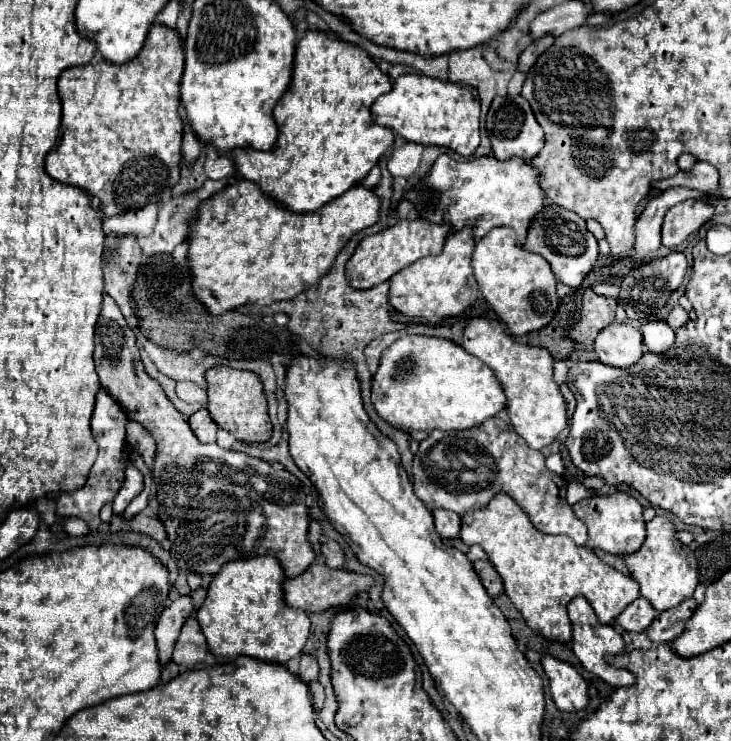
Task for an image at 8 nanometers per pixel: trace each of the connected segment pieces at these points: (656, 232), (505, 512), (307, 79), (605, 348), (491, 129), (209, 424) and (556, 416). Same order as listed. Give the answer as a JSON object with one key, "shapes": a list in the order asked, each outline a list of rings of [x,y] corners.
{"shapes":[[[[672,187],[662,191],[658,197],[650,199],[644,213],[636,221],[636,227],[634,227],[636,243],[630,255],[640,261],[646,261],[660,247],[660,229],[662,229],[662,219],[666,211],[676,203],[682,203],[688,199],[708,199],[708,195],[702,195],[702,191],[696,191],[696,189]]],[[[498,493],[484,509],[466,511],[460,519],[462,519],[460,539],[466,545],[474,545],[476,543],[476,545],[480,545],[486,551],[490,563],[494,565],[494,569],[502,577],[506,595],[510,597],[514,607],[522,613],[522,617],[528,623],[528,627],[532,627],[536,633],[544,635],[550,641],[568,643],[572,639],[572,623],[568,619],[566,605],[576,595],[584,595],[590,601],[592,609],[596,611],[598,619],[602,623],[612,623],[620,615],[620,611],[626,605],[630,605],[634,599],[638,599],[638,595],[640,595],[638,583],[632,577],[628,577],[628,575],[616,571],[614,567],[606,565],[588,547],[578,547],[566,535],[546,535],[546,533],[534,531],[534,527],[530,527],[530,519],[526,519],[526,515],[522,515],[522,509],[516,507],[514,499],[510,499],[506,493]]],[[[308,31],[296,47],[292,85],[274,107],[274,121],[278,127],[278,139],[274,147],[269,151],[234,149],[230,157],[236,163],[236,171],[244,179],[258,183],[264,195],[268,195],[276,203],[282,203],[290,211],[306,213],[322,207],[330,199],[336,199],[350,187],[358,185],[378,163],[382,153],[386,153],[394,145],[394,133],[386,127],[380,127],[378,123],[372,123],[370,115],[370,105],[382,93],[390,91],[390,87],[392,83],[388,75],[378,69],[378,65],[364,49],[334,39],[328,33]]],[[[608,325],[594,339],[596,361],[612,367],[630,367],[642,357],[642,335],[630,325]]],[[[496,97],[486,117],[486,129],[494,157],[502,161],[510,157],[520,157],[524,161],[530,161],[544,147],[544,131],[538,125],[536,117],[532,115],[532,109],[524,97]]],[[[206,409],[196,411],[190,419],[188,419],[190,429],[194,431],[194,435],[202,441],[202,443],[216,443],[216,423],[210,419],[210,413]]],[[[477,317],[468,321],[460,345],[470,355],[478,357],[484,365],[488,365],[500,381],[506,393],[506,411],[512,429],[526,441],[530,449],[548,447],[556,439],[556,435],[566,427],[564,397],[560,395],[560,389],[552,379],[552,355],[546,349],[528,347],[514,341],[506,331],[502,331],[500,321],[487,317]]]]}

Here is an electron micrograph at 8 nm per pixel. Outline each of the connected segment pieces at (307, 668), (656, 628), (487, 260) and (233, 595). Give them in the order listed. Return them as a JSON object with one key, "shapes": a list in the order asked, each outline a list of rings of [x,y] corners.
{"shapes":[[[[302,655],[300,659],[300,669],[298,669],[298,677],[304,681],[304,683],[314,683],[318,679],[318,661],[310,655]]],[[[688,597],[678,607],[658,613],[658,617],[646,629],[648,639],[654,641],[654,643],[674,641],[678,635],[682,635],[684,625],[690,619],[690,615],[694,613],[694,609],[696,609],[696,601],[694,601],[694,597]]],[[[494,227],[476,243],[472,269],[484,299],[496,311],[500,321],[506,323],[510,335],[526,335],[538,331],[554,317],[558,307],[558,279],[542,255],[524,251],[522,245],[516,243],[516,235],[510,227]]],[[[268,555],[226,563],[226,567],[222,567],[218,575],[214,575],[208,587],[208,595],[196,613],[196,621],[206,637],[210,653],[228,661],[244,655],[278,665],[286,665],[292,657],[298,657],[310,635],[310,619],[302,609],[292,609],[284,603],[282,583],[284,583],[282,567],[278,567],[278,563],[274,563],[274,559],[270,559]]]]}

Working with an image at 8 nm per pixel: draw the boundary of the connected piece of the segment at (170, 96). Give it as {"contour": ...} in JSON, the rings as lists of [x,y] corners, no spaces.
{"contour":[[[152,25],[152,29],[146,35],[146,43],[142,47],[142,51],[130,61],[124,63],[122,67],[114,67],[112,63],[100,61],[96,65],[86,65],[86,67],[70,67],[66,69],[60,79],[58,79],[58,95],[62,101],[62,127],[60,127],[60,139],[58,139],[58,147],[54,147],[48,155],[46,155],[46,173],[66,185],[74,185],[82,191],[86,191],[88,195],[94,195],[100,199],[102,203],[102,213],[104,217],[112,217],[112,215],[122,215],[128,211],[136,211],[142,209],[148,203],[160,203],[162,201],[162,193],[170,191],[180,177],[180,147],[182,147],[182,129],[184,123],[178,115],[178,105],[180,105],[180,79],[184,73],[184,43],[178,37],[176,31],[166,29],[164,25]]]}

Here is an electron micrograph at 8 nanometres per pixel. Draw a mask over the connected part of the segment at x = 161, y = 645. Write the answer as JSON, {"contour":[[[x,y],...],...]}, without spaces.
{"contour":[[[188,595],[176,597],[170,607],[166,607],[156,623],[154,637],[156,637],[156,647],[158,647],[158,661],[166,665],[170,661],[170,655],[174,651],[174,643],[178,639],[178,631],[182,629],[182,623],[190,617],[192,613],[192,599]]]}

